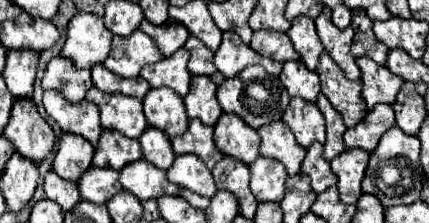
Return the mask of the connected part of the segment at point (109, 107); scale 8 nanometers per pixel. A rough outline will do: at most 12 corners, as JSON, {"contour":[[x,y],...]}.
{"contour":[[103,93],[87,99],[99,105],[103,129],[139,139],[147,119],[139,99]]}

